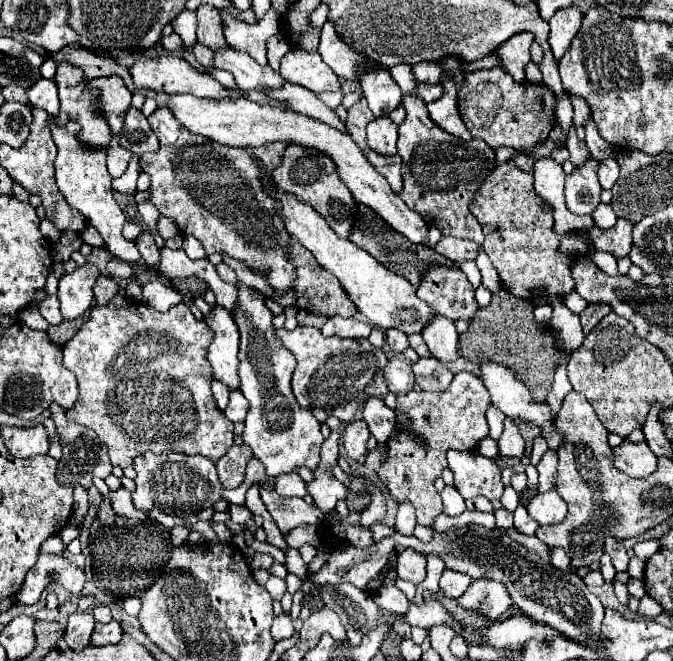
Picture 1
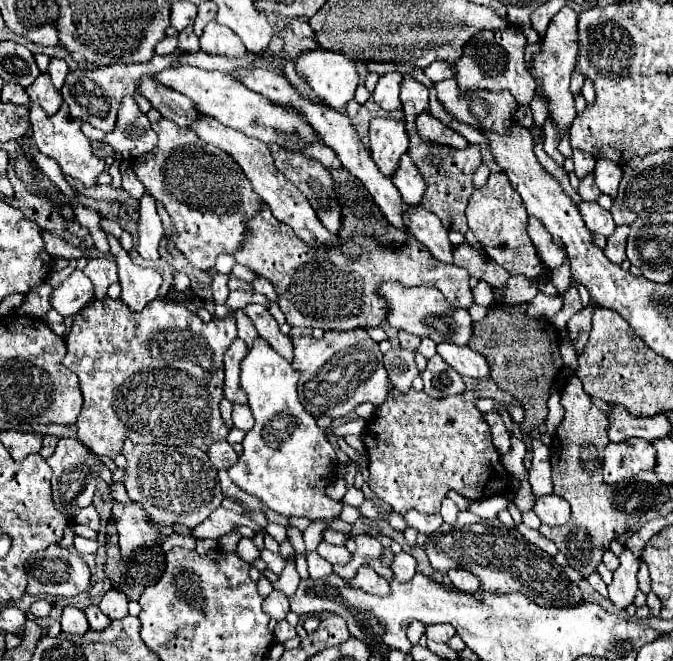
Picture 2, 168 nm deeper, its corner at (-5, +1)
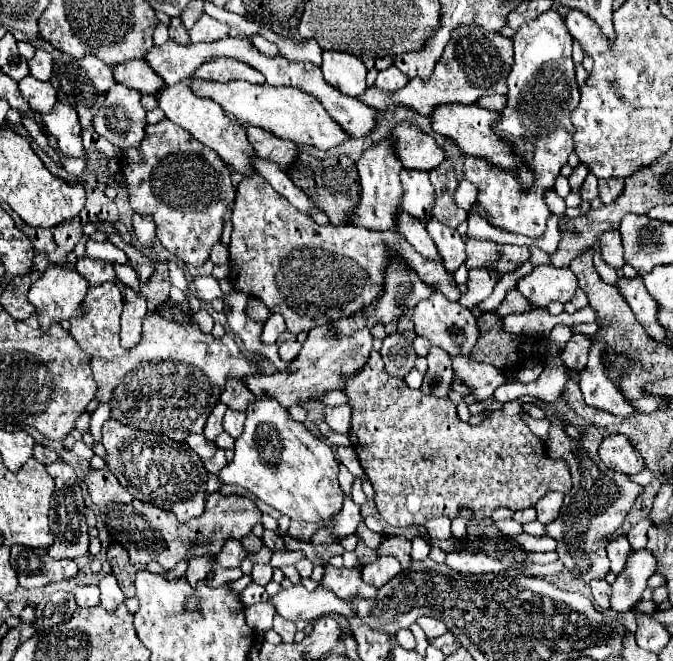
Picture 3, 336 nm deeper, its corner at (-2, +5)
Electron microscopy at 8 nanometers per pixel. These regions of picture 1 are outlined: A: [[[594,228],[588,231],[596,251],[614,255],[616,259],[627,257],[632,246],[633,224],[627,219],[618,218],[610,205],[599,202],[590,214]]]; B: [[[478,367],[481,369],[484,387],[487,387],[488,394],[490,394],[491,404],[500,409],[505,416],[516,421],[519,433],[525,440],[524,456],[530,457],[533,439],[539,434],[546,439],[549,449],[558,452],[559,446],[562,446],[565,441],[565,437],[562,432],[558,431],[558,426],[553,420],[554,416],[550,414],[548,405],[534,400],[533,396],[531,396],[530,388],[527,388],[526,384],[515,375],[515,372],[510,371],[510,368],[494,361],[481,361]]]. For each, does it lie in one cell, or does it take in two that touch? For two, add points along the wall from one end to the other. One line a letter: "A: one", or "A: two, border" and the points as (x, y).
A: two, border (617, 217), (614, 225), (607, 230), (594, 228)
B: two, border (516, 421), (530, 422), (539, 428), (540, 433)

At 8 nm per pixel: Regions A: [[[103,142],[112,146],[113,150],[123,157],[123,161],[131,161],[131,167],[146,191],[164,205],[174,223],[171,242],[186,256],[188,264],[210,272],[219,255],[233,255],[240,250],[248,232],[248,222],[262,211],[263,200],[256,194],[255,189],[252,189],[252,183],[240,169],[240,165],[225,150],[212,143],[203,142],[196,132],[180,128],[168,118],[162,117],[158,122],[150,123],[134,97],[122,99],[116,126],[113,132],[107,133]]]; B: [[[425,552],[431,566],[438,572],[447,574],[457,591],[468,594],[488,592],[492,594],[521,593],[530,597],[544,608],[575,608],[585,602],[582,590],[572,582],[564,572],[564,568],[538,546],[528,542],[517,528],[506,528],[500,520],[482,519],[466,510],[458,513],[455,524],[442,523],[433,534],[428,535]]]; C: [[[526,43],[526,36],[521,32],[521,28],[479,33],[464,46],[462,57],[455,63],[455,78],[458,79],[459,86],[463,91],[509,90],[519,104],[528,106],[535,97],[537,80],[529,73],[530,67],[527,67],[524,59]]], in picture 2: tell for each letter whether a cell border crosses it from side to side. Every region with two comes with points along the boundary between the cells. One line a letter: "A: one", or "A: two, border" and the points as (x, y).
A: two, border (151, 123), (157, 139), (155, 147), (131, 161)
B: two, border (447, 574), (452, 569), (465, 569), (479, 582), (480, 591)
C: one

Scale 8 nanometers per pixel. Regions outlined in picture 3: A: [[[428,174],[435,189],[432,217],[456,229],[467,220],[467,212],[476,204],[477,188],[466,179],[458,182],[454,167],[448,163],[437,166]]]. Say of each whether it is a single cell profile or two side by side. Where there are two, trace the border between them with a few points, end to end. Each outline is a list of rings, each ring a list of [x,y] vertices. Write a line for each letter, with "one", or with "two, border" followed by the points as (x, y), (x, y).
A: two, border (458, 182), (454, 189), (453, 200), (466, 212)

